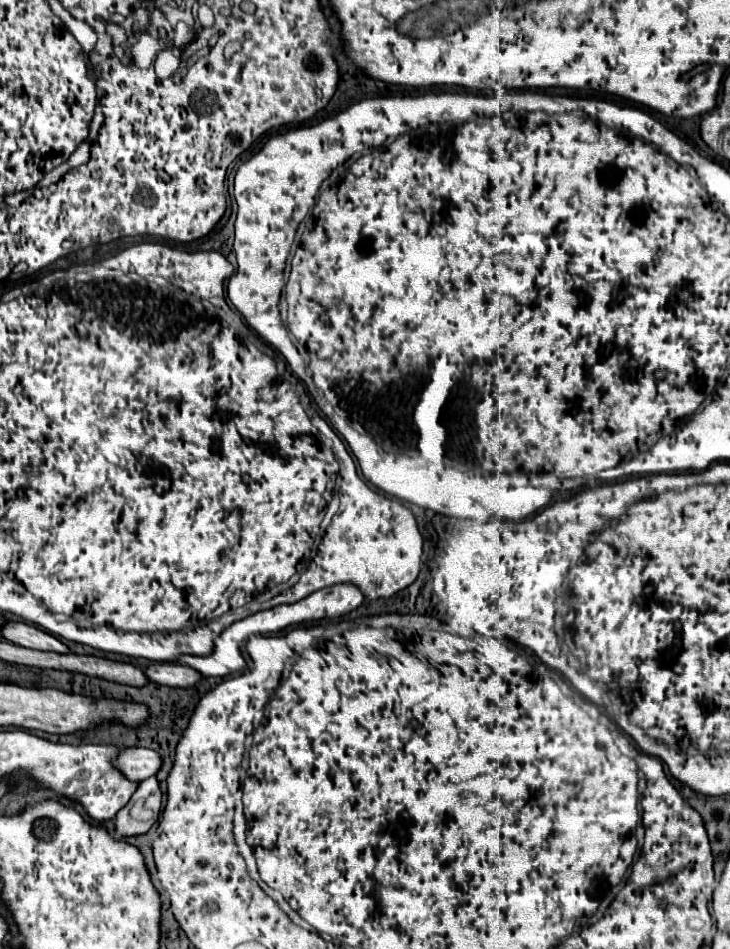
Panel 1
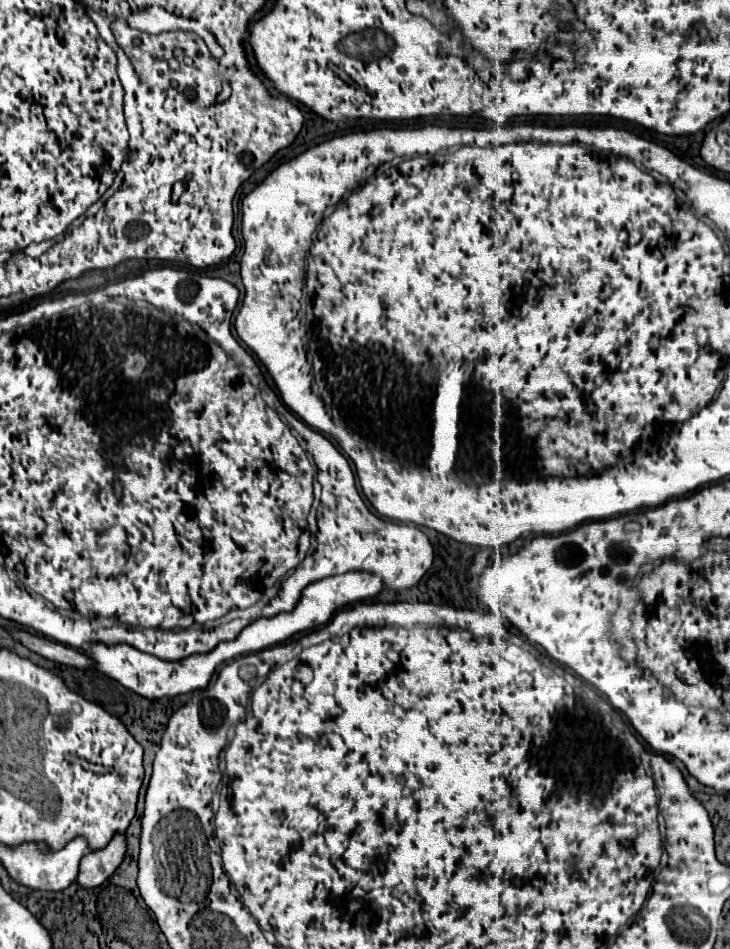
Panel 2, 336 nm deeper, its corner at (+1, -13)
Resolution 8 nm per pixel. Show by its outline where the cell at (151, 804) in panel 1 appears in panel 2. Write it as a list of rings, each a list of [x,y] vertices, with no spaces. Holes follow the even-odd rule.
[[[118,834],[108,842],[106,848],[98,852],[90,852],[82,858],[78,876],[76,876],[76,884],[86,890],[100,886],[122,864],[124,854],[126,854],[126,838]]]

